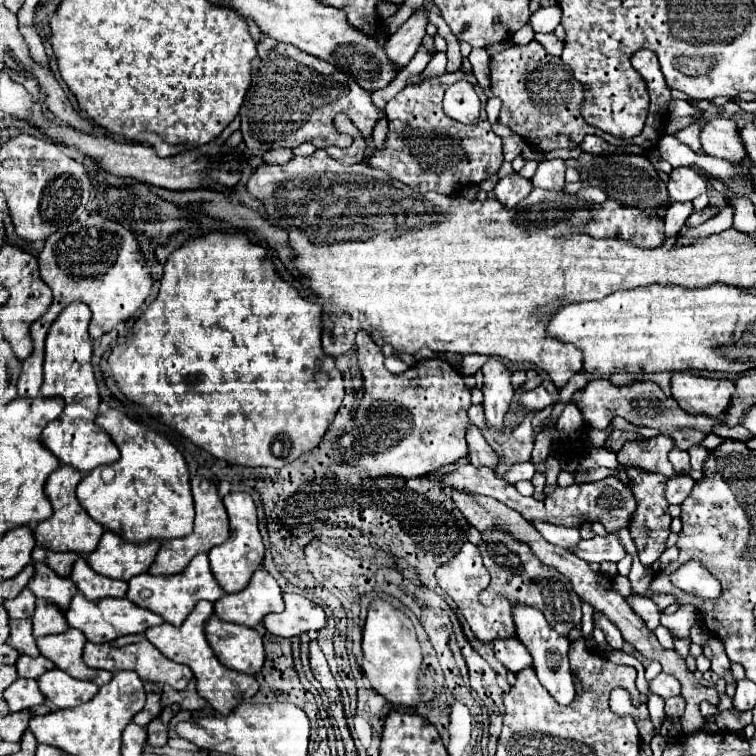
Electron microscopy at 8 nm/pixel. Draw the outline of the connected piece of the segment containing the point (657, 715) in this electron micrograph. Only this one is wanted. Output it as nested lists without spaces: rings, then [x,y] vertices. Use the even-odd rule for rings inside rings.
[[[650,693],[648,696],[647,707],[653,725],[655,726],[655,734],[660,733],[661,726],[666,717],[665,714],[665,701],[663,698],[656,694]]]

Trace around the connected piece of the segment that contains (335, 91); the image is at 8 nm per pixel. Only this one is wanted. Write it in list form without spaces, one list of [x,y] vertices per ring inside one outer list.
[[[263,34],[261,40],[257,42],[257,56],[251,60],[251,86],[245,94],[245,102],[239,110],[241,134],[243,134],[245,146],[249,148],[249,154],[261,156],[271,148],[297,148],[303,142],[311,142],[317,148],[351,146],[353,138],[349,134],[341,134],[333,126],[337,114],[345,114],[365,140],[371,138],[375,124],[381,118],[385,118],[385,112],[373,104],[371,94],[367,90],[363,90],[353,78],[349,78],[347,74],[341,74],[339,70],[335,70],[335,66],[323,62],[321,58],[303,54],[299,48],[277,42]]]

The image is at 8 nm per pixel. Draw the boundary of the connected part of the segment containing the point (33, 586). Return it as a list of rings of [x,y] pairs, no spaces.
[[[43,562],[33,564],[35,564],[35,576],[29,582],[29,590],[35,594],[35,598],[45,598],[57,604],[61,610],[67,610],[71,598],[77,594],[75,582],[71,578],[59,576]]]

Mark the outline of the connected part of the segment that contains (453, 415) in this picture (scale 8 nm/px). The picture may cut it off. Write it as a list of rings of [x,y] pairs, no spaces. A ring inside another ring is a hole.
[[[359,332],[355,344],[357,344],[357,362],[365,380],[365,394],[353,418],[353,428],[347,430],[347,434],[341,438],[339,448],[343,458],[347,458],[353,466],[359,466],[359,470],[371,476],[379,476],[381,472],[385,472],[385,474],[399,474],[403,478],[419,478],[435,472],[441,466],[453,464],[469,454],[465,434],[469,430],[467,410],[471,404],[469,402],[471,392],[463,384],[463,376],[459,376],[459,372],[447,360],[429,358],[417,362],[403,374],[391,374],[383,366],[381,346],[377,346],[367,332]],[[413,376],[419,378],[419,384],[415,388],[411,386]]]

